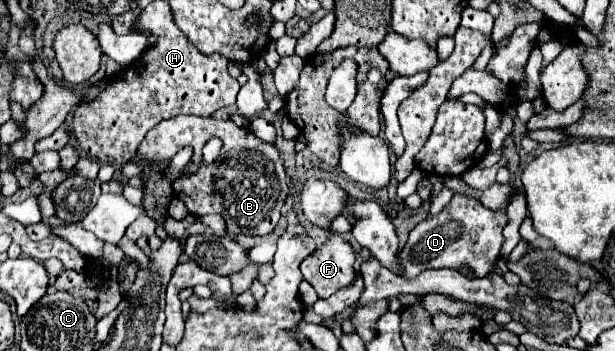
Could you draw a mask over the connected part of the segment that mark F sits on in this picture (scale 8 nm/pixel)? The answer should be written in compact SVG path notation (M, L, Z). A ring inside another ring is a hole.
M331 237L323 249L317 249L301 263L301 273L325 299L357 279L355 251L341 237Z

